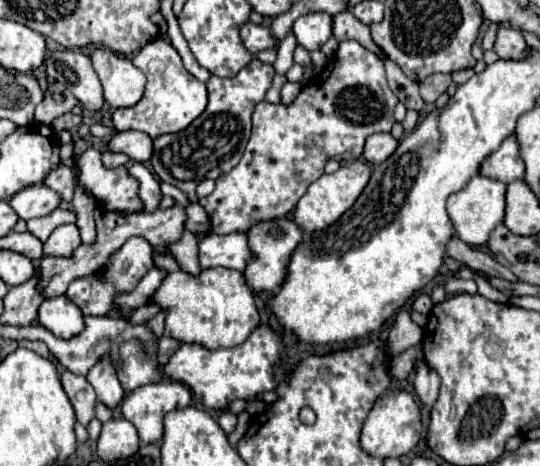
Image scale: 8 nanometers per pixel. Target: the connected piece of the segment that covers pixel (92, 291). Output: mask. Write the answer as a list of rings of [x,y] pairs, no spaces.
[[[141,236],[129,238],[121,246],[121,250],[117,250],[109,258],[109,262],[107,262],[107,266],[103,268],[101,274],[91,274],[91,276],[73,280],[69,284],[65,296],[69,300],[73,300],[73,304],[77,304],[77,308],[81,308],[83,314],[91,314],[91,316],[105,316],[105,314],[109,314],[113,310],[113,294],[115,294],[115,290],[125,290],[125,292],[133,290],[139,284],[139,280],[153,268],[151,252],[153,252],[153,248],[151,248],[151,244],[145,238],[141,238]]]

